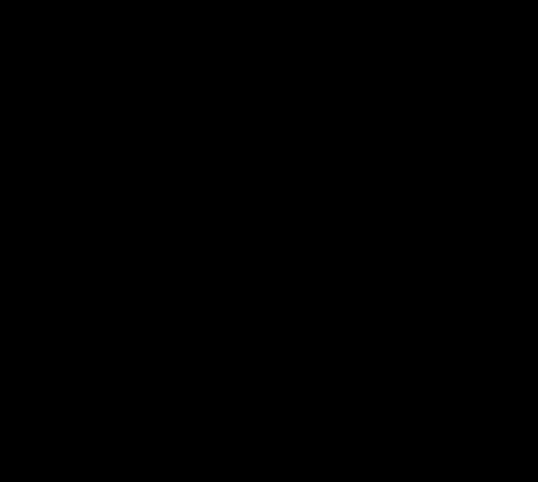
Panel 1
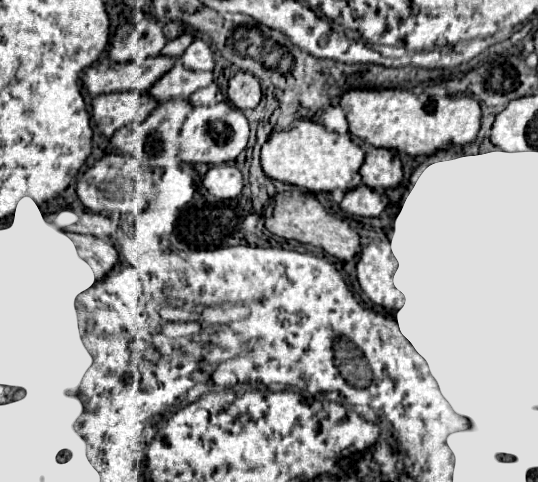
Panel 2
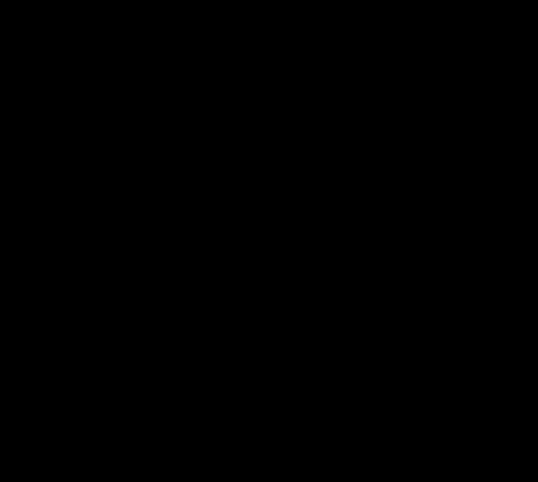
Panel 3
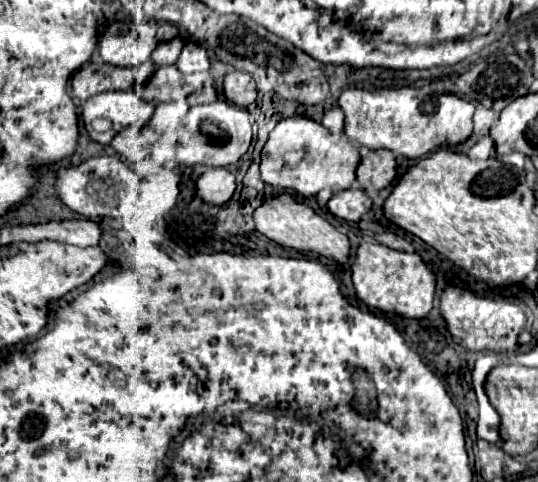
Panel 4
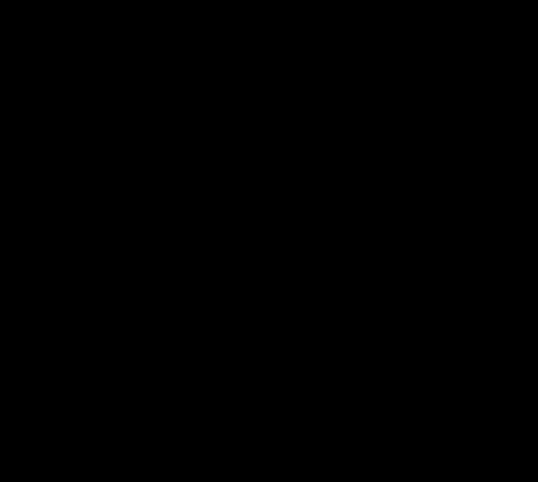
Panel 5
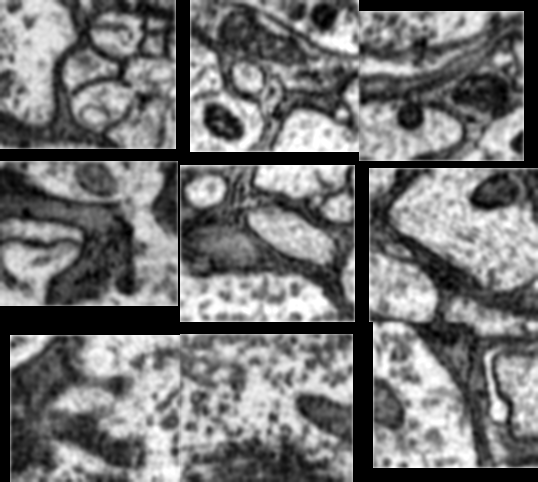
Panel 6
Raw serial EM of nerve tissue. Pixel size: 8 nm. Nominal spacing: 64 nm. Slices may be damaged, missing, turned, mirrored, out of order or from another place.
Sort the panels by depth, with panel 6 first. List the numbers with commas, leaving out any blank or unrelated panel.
6, 4, 2

